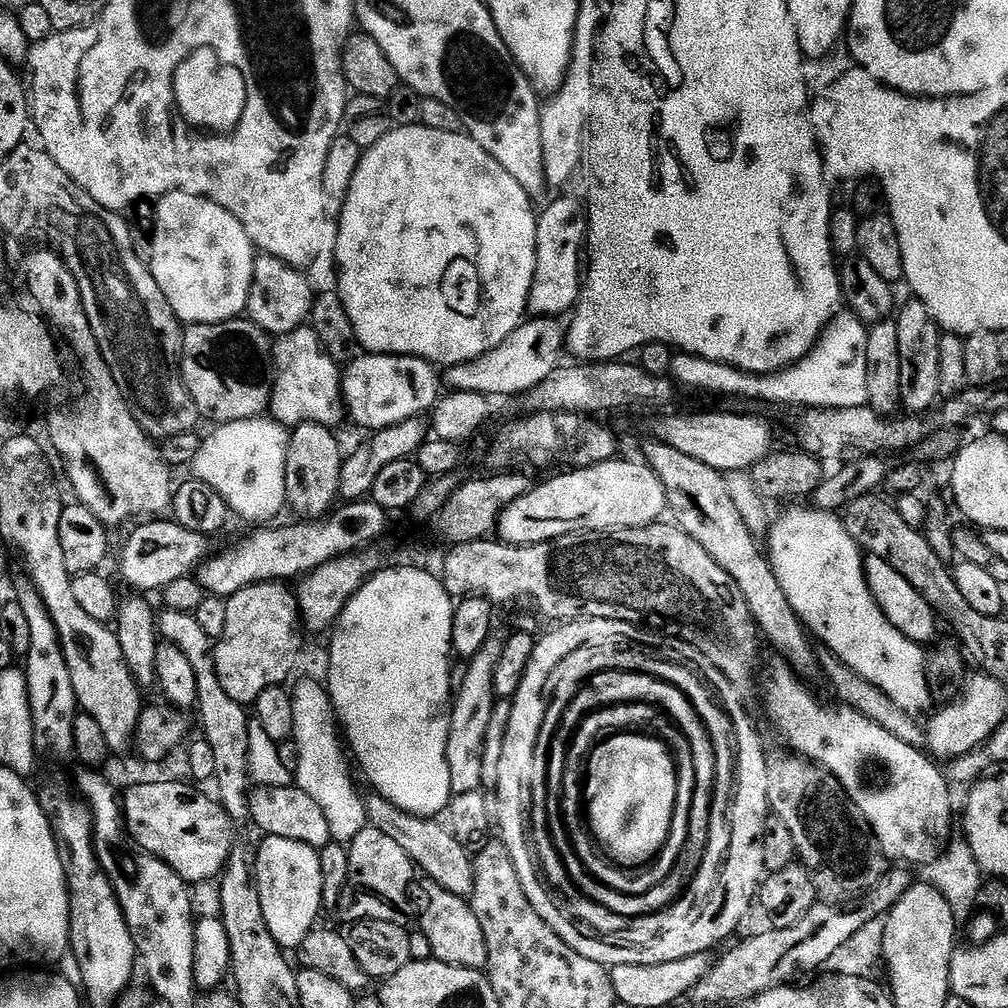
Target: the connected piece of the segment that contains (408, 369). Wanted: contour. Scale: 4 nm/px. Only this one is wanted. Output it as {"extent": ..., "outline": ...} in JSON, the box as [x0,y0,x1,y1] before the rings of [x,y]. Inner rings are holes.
{"extent":[342,354,442,430],"outline":[[[360,354],[356,359],[347,365],[342,372],[342,400],[346,405],[346,412],[353,416],[358,423],[369,430],[379,430],[382,428],[394,427],[396,424],[402,423],[404,420],[414,419],[416,417],[423,417],[425,414],[431,413],[435,408],[437,401],[442,396],[442,376],[438,371],[437,365],[433,364],[431,360],[423,360],[421,356],[394,356],[391,354]]]}

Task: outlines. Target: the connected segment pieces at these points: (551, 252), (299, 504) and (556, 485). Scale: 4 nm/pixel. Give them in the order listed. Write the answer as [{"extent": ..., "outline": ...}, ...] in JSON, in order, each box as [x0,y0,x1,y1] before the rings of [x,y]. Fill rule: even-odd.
[{"extent":[528,195,588,317],"outline":[[[571,195],[564,196],[561,200],[556,200],[545,212],[541,211],[536,225],[536,276],[532,283],[532,293],[528,299],[529,309],[537,317],[551,316],[559,317],[567,313],[575,305],[577,296],[580,292],[581,281],[576,278],[576,264],[572,260],[581,259],[582,253],[586,248],[586,237],[588,226],[585,220],[585,209]]]},{"extent":[284,423,344,522],"outline":[[[302,423],[289,435],[284,467],[287,505],[299,515],[299,519],[312,522],[323,519],[333,509],[334,500],[337,501],[339,497],[344,475],[344,456],[342,446],[333,432],[331,427],[324,424]]]},{"extent":[496,458,665,543],"outline":[[[615,458],[556,475],[540,485],[537,483],[500,512],[496,534],[501,543],[551,543],[560,532],[580,520],[586,529],[594,530],[596,534],[621,533],[648,526],[665,515],[665,489],[658,475],[644,462]]]}]

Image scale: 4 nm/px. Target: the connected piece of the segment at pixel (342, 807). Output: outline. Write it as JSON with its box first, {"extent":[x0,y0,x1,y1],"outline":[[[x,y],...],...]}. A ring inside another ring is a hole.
{"extent":[290,678,366,846],"outline":[[[308,678],[300,681],[292,690],[293,724],[290,740],[294,742],[296,764],[293,767],[295,787],[309,795],[326,817],[330,834],[335,843],[346,846],[366,828],[366,812],[363,797],[358,796],[351,776],[344,772],[344,760],[338,742],[338,730],[334,728],[331,697],[323,683]]]}

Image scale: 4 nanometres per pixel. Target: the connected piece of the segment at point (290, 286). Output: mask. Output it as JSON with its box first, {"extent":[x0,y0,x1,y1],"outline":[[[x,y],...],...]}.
{"extent":[245,253,316,336],"outline":[[[259,253],[255,260],[250,298],[245,308],[247,319],[271,336],[284,335],[303,327],[310,317],[316,295],[315,288],[304,275],[303,271],[282,259]]]}

